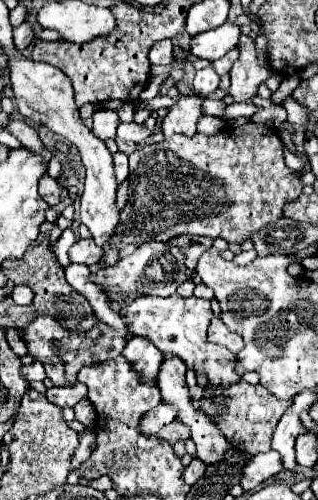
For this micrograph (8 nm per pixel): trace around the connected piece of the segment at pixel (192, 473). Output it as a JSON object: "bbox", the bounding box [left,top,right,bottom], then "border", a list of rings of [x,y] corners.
{"bbox":[183,458,205,484],"border":[[[195,458],[195,460],[191,460],[191,464],[183,470],[183,480],[185,480],[187,484],[193,484],[193,482],[197,482],[197,480],[201,478],[203,472],[205,472],[205,464]]]}

